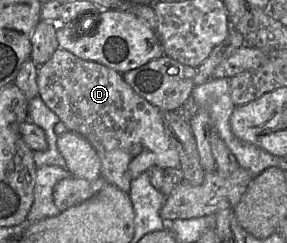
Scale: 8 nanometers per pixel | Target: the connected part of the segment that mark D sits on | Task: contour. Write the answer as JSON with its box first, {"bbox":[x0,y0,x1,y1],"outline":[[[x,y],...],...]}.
{"bbox":[37,47,180,193],"outline":[[[59,47],[46,63],[39,66],[37,86],[38,96],[66,125],[68,132],[83,136],[94,147],[101,162],[101,176],[124,193],[129,193],[132,180],[152,166],[179,168],[180,157],[166,128],[163,113],[139,96],[124,81],[122,74],[82,60]]]}

